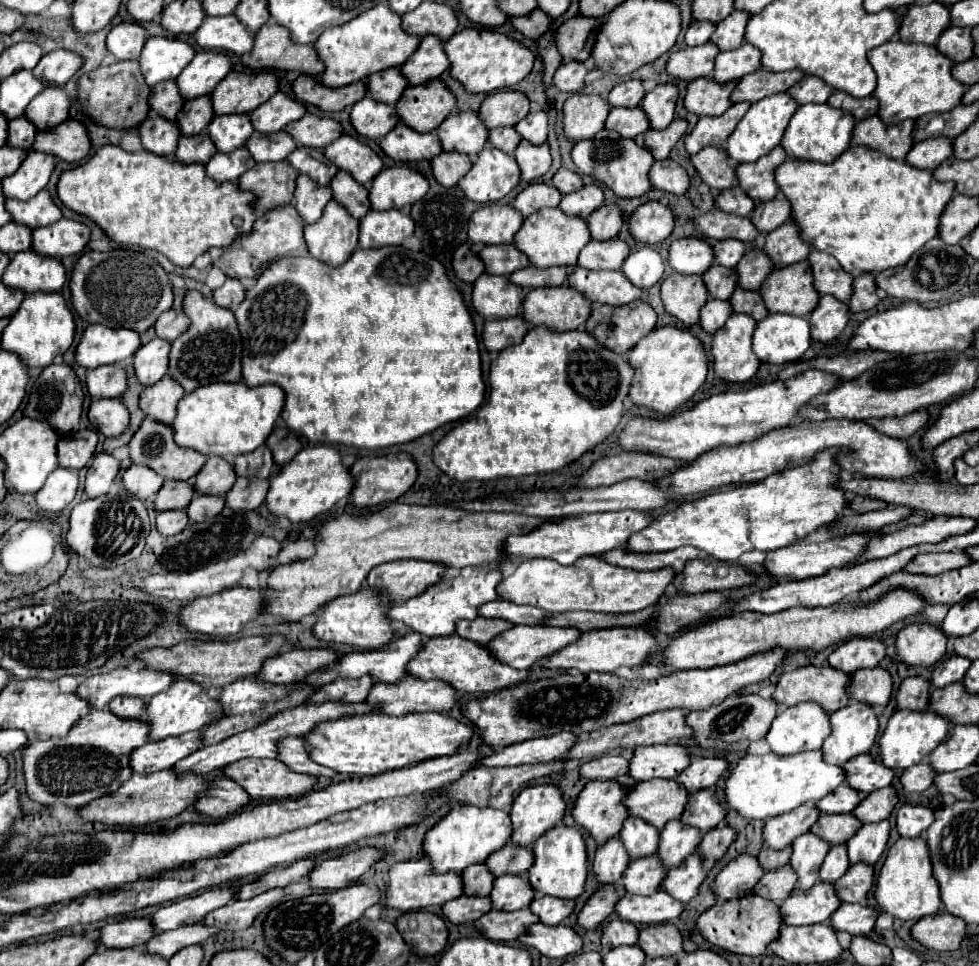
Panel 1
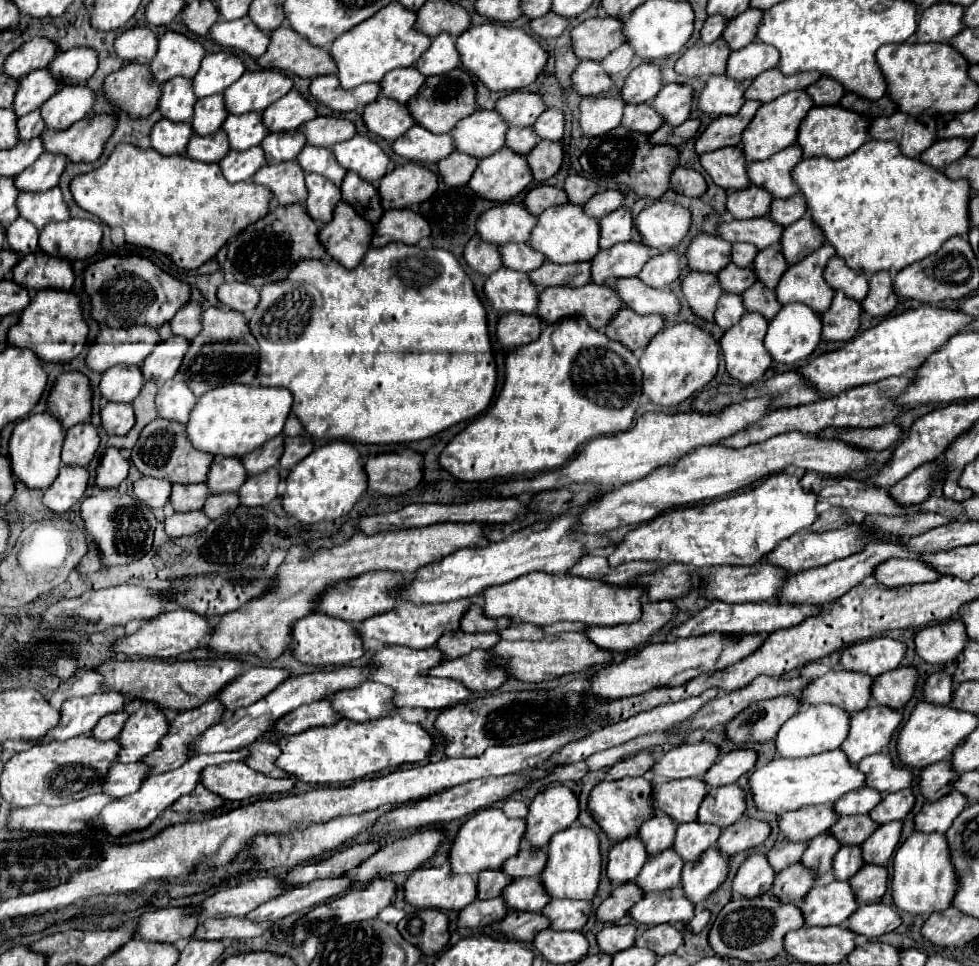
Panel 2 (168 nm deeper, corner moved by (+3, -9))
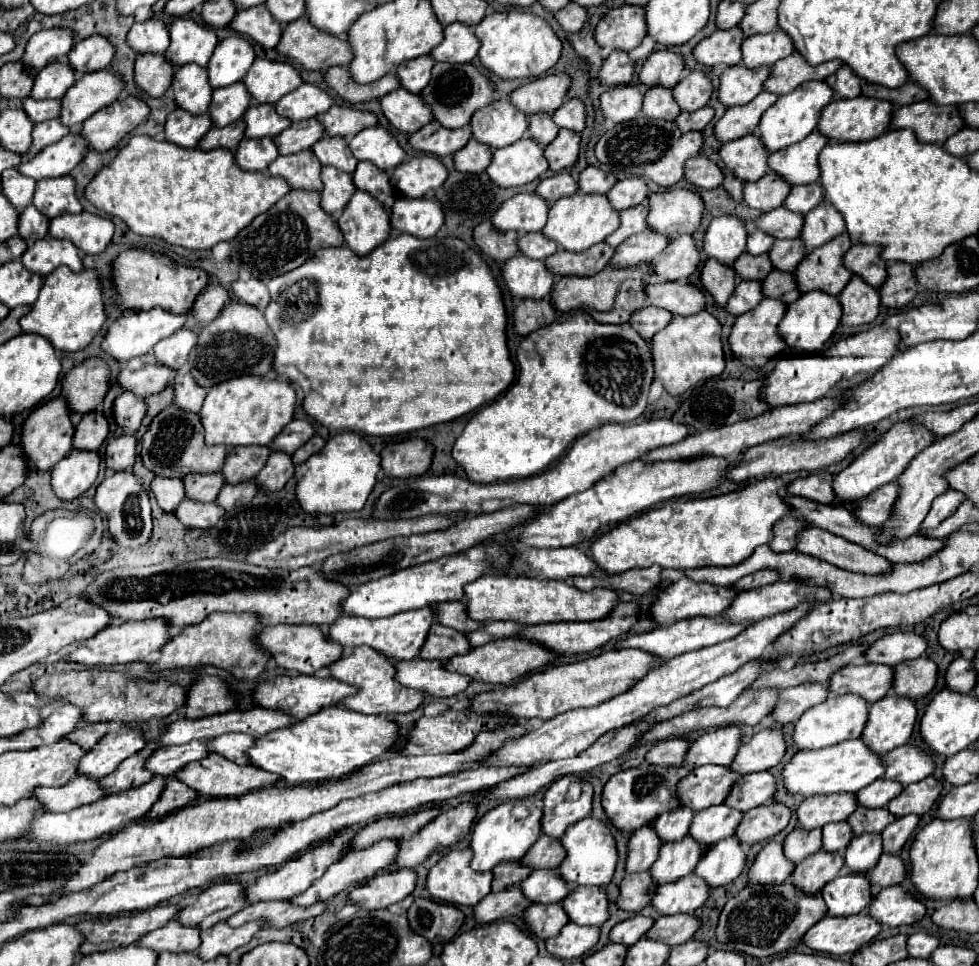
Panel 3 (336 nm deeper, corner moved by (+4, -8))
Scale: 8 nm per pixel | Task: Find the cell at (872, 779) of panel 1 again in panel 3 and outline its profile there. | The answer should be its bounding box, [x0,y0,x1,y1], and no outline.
[882,745,934,787]

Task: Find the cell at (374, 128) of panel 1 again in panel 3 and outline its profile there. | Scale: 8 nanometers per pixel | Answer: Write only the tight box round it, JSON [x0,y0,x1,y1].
[380,87,432,133]

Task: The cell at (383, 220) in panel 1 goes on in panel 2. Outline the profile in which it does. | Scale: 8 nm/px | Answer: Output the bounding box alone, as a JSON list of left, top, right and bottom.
[371,208,431,246]

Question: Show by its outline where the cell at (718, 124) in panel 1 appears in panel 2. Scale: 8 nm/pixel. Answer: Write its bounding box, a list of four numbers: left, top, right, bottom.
[695,100,761,154]

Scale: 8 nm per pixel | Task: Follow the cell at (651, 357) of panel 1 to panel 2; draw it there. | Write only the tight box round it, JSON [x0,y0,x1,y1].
[639,322,719,406]

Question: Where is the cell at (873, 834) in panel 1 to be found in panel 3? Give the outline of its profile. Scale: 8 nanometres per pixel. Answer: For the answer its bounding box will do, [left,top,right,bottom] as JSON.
[882,815,920,855]

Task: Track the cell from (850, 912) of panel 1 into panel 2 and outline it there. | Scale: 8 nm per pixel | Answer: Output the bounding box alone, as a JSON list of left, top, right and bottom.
[847,902,901,938]

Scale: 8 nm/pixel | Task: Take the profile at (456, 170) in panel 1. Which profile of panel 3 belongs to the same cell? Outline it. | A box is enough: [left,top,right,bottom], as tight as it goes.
[454,139,492,173]

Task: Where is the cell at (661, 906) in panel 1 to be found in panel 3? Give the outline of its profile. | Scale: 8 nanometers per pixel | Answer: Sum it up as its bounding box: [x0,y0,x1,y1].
[650,875,708,915]

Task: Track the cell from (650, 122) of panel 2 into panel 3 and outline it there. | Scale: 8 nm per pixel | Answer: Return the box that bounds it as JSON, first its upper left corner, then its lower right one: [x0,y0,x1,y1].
[642,87,680,121]

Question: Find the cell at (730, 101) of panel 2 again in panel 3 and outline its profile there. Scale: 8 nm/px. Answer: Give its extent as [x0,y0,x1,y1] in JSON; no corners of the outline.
[718,65,768,107]

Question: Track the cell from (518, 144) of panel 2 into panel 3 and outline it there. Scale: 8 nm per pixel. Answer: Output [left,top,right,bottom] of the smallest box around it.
[528,113,560,145]

